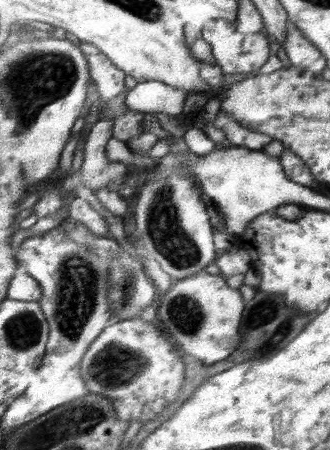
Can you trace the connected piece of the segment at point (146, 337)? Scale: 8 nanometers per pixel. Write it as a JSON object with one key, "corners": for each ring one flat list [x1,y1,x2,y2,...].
{"corners":[[139,318,107,325,87,347,79,363,79,374,89,393,113,399,117,419,147,422,166,410,179,396,183,384,183,362,179,352,167,342,161,328]]}

